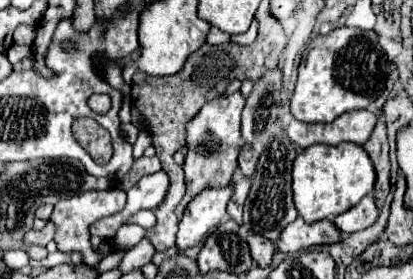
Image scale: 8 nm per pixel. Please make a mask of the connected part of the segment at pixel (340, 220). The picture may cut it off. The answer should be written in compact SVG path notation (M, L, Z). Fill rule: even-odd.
M366 195L358 205L354 205L352 209L348 209L346 213L338 215L334 219L334 225L342 233L356 233L356 231L362 231L362 229L370 227L376 219L378 219L376 201L374 201L372 195Z

